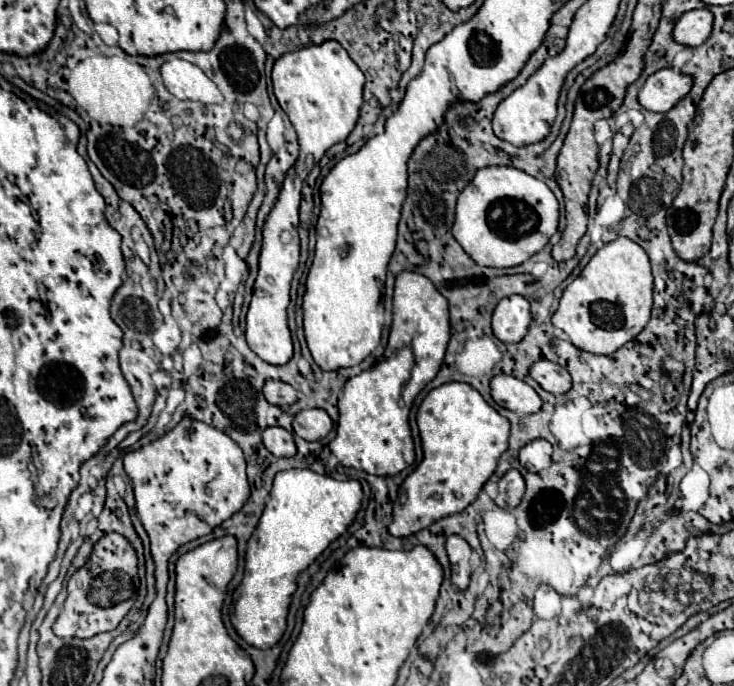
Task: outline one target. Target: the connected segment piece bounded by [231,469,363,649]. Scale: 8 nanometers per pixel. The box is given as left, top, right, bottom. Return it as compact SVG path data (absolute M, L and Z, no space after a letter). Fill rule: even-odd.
M289 469L275 475L269 503L247 543L245 577L237 587L233 627L257 649L273 647L285 633L297 575L307 569L353 523L363 491L357 481L335 481L311 469Z

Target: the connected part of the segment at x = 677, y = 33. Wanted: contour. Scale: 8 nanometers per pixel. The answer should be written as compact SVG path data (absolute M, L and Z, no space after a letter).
M707 7L693 9L693 11L687 11L679 17L675 31L673 31L673 37L681 45L699 47L709 39L711 27L713 27L711 11Z

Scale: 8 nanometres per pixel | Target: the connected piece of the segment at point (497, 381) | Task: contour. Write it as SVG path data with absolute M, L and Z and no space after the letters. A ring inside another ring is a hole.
M495 375L491 379L491 395L497 405L521 415L537 413L541 409L541 397L535 389L511 375Z

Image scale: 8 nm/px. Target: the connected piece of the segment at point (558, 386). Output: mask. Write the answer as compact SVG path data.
M537 361L531 367L531 377L549 393L559 395L559 393L567 393L571 389L571 375L567 369L563 369L561 365L553 363L553 361Z

